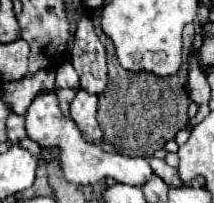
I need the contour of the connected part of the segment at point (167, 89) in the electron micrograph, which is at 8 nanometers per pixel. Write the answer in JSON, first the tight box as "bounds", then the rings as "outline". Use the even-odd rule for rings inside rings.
{"bounds":[93,21,194,157],"outline":[[[93,21],[101,43],[107,49],[107,65],[109,65],[109,85],[105,93],[99,95],[99,111],[97,121],[103,129],[103,141],[111,143],[119,153],[129,157],[153,157],[157,149],[161,149],[167,141],[175,139],[177,131],[185,127],[189,121],[187,107],[189,107],[189,93],[185,91],[187,83],[187,69],[189,69],[190,49],[194,39],[194,25],[187,24],[183,30],[183,62],[181,69],[173,77],[157,77],[151,73],[131,73],[123,69],[117,61],[115,47],[105,37],[99,27],[99,21]]]}

